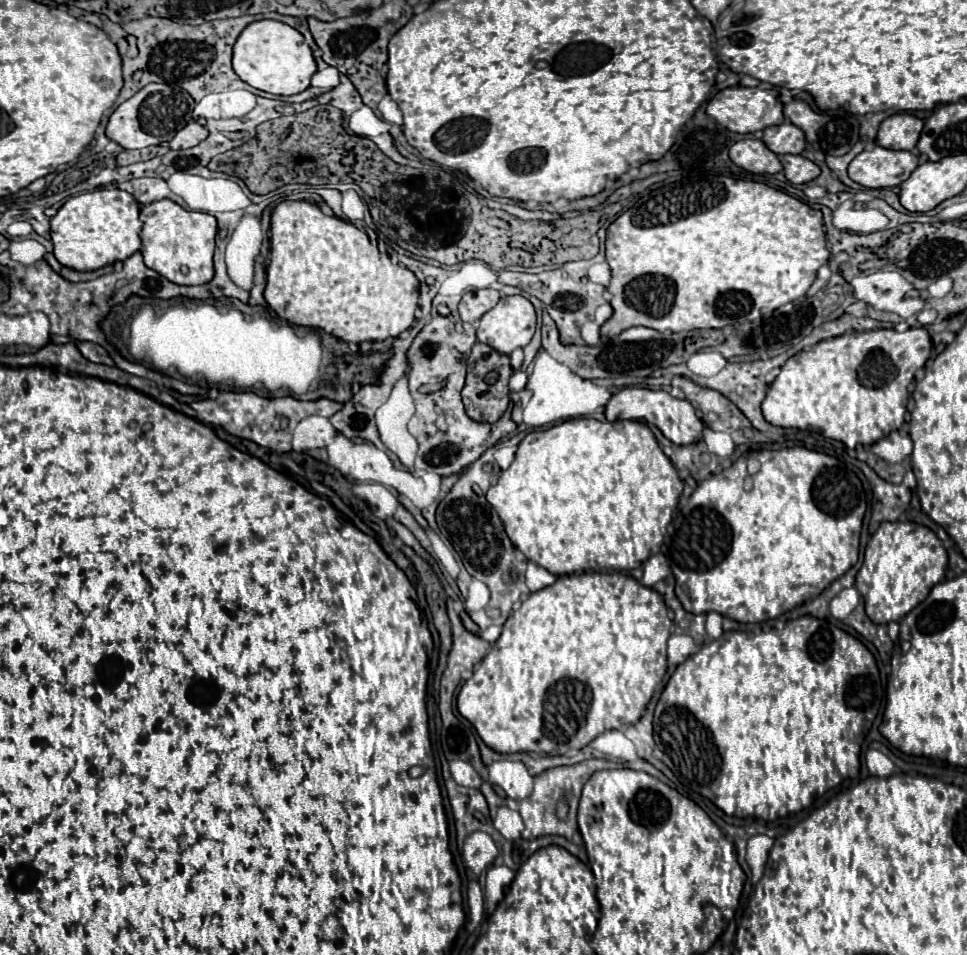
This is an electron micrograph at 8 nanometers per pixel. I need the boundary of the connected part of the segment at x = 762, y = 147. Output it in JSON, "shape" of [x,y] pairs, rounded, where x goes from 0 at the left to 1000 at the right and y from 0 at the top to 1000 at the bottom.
{"shape":[[[765,147],[755,153],[755,168],[778,182],[802,182],[809,178],[805,163],[788,147]]]}

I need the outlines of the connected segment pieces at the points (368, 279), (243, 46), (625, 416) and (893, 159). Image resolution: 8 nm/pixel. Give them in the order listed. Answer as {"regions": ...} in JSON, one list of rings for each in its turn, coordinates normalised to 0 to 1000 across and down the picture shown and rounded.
{"regions":[[[[294,209],[290,212],[283,222],[281,222],[281,228],[279,228],[279,274],[275,280],[275,302],[273,302],[273,312],[275,312],[276,319],[283,326],[290,333],[294,333],[296,337],[300,339],[306,339],[306,341],[316,341],[316,343],[331,343],[335,346],[337,350],[343,350],[345,354],[352,354],[356,358],[366,358],[366,360],[372,360],[372,358],[385,358],[385,356],[399,356],[399,354],[410,354],[414,352],[418,346],[422,346],[428,337],[428,327],[432,323],[432,310],[434,310],[434,295],[432,291],[418,279],[407,273],[403,266],[413,266],[404,259],[401,266],[393,266],[391,264],[391,254],[386,257],[383,253],[381,245],[377,240],[368,239],[364,232],[358,232],[358,230],[352,230],[347,226],[337,226],[327,214],[321,214],[321,212],[304,212],[304,209]]],[[[265,21],[256,25],[242,44],[240,69],[246,82],[254,88],[287,101],[300,101],[316,94],[323,77],[327,75],[327,65],[321,48],[314,44],[314,38],[306,29],[287,21]]],[[[649,404],[633,413],[633,417],[627,423],[627,440],[666,440],[670,444],[676,444],[683,448],[683,452],[695,461],[697,465],[716,465],[722,459],[726,459],[728,442],[724,440],[720,427],[711,419],[701,419],[693,415],[689,408],[670,408],[670,406],[658,406]]],[[[904,153],[891,157],[877,174],[879,186],[893,197],[922,197],[933,193],[949,174],[949,163],[939,157]]]]}

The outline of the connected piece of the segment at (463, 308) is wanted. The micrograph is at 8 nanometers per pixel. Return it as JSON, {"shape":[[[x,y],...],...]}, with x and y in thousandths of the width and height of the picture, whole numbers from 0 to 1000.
{"shape":[[[503,302],[503,304],[490,304],[490,306],[482,306],[474,318],[474,329],[480,337],[494,337],[507,323],[513,320],[513,316],[517,314],[515,304]]]}

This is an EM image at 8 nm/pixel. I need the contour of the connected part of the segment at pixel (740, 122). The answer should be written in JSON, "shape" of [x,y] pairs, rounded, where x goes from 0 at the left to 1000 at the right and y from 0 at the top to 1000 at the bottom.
{"shape":[[[757,90],[745,94],[730,111],[730,119],[736,121],[743,130],[749,134],[763,138],[763,140],[774,140],[782,136],[790,136],[794,132],[802,132],[811,128],[809,119],[809,107],[805,103],[805,94],[792,94],[792,92],[771,92],[771,90]]]}

